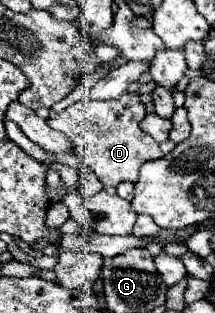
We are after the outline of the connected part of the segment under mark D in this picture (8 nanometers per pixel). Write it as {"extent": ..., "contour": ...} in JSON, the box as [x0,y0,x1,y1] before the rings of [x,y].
{"extent":[47,91,163,187],"contour":[[[125,91],[119,99],[103,103],[75,103],[57,113],[57,117],[49,117],[47,125],[73,141],[75,155],[95,171],[103,187],[117,187],[123,181],[135,183],[139,179],[139,167],[145,161],[163,157],[155,139],[141,131],[139,123],[143,117],[145,105],[141,105],[141,97]]]}

